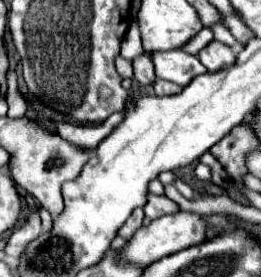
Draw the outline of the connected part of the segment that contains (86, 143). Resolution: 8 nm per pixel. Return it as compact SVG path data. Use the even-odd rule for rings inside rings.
M118 111L112 113L104 123L96 125L82 125L82 123L72 123L72 121L56 121L56 131L60 133L60 137L64 137L66 141L74 143L76 147L82 149L94 149L104 137L110 135L110 131L114 131L114 127L118 127L122 123L122 117L126 115L126 111Z

